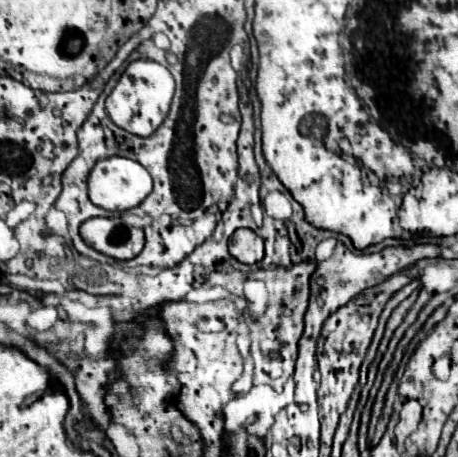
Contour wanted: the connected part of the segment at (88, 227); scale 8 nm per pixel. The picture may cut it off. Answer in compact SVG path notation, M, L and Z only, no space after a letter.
M93 217L81 225L81 237L87 245L109 257L127 261L141 253L145 245L143 229L127 225L119 219Z

